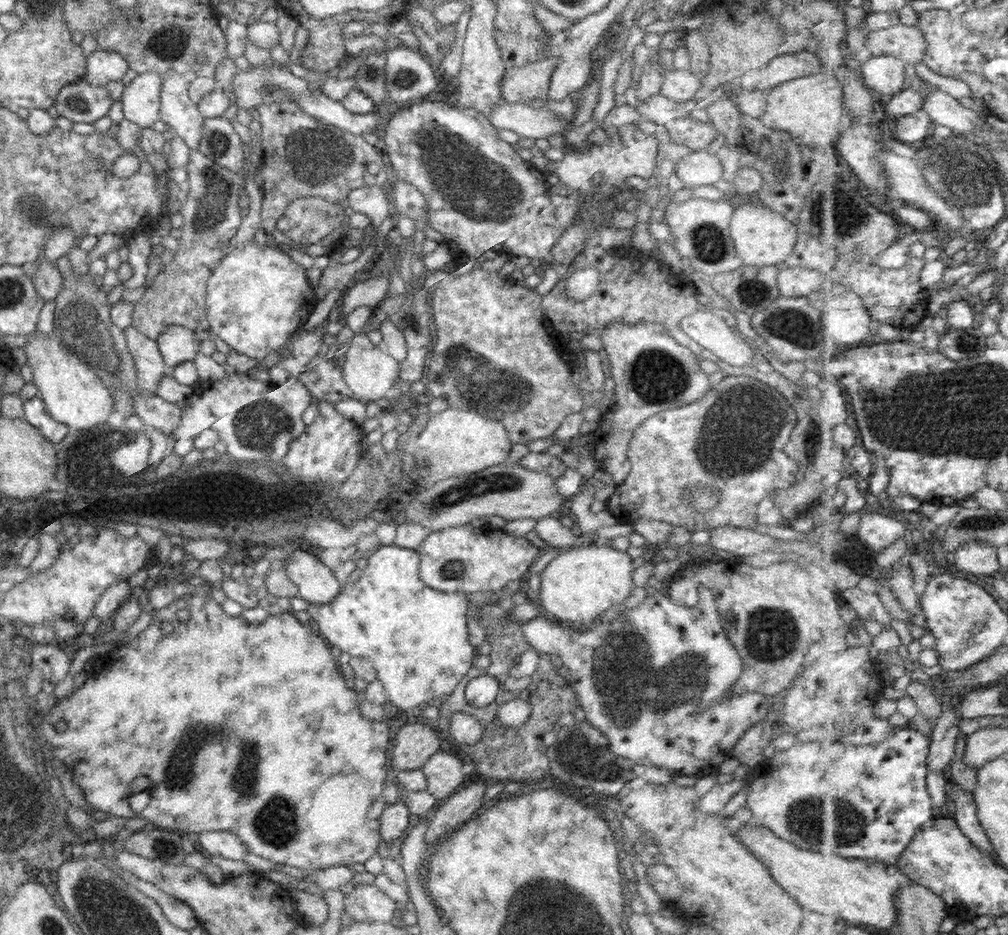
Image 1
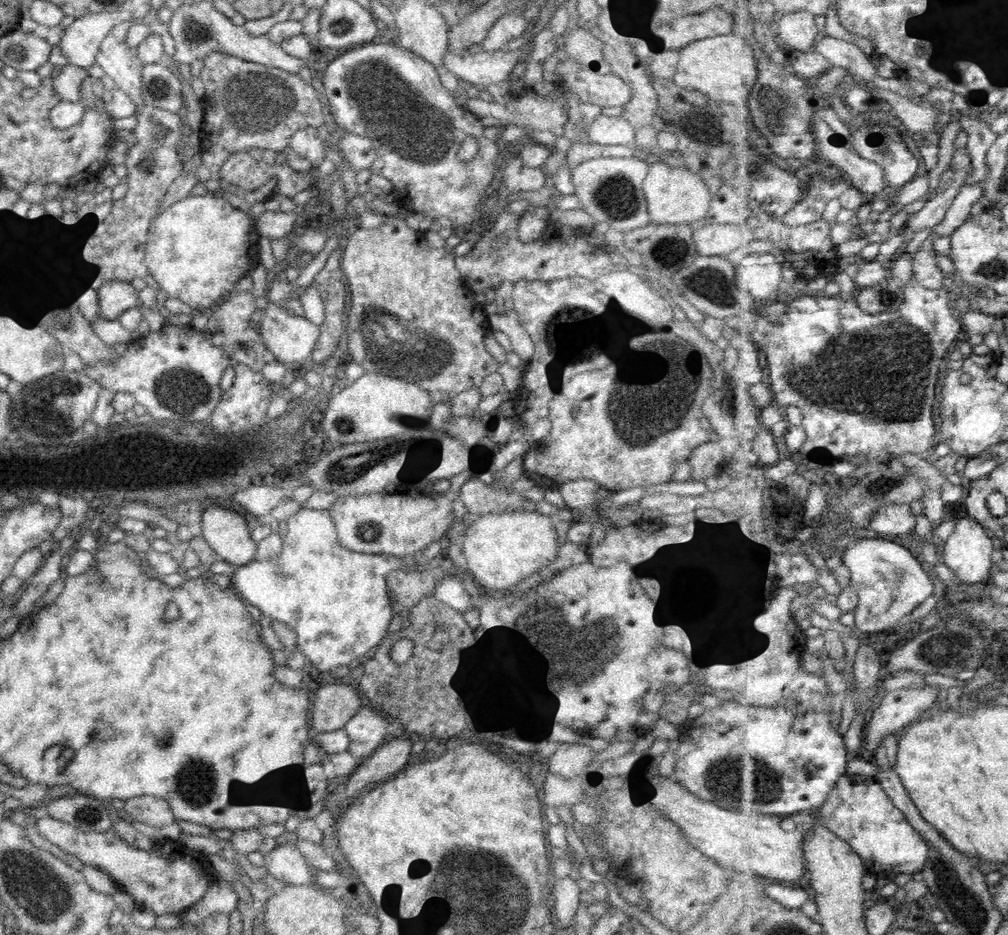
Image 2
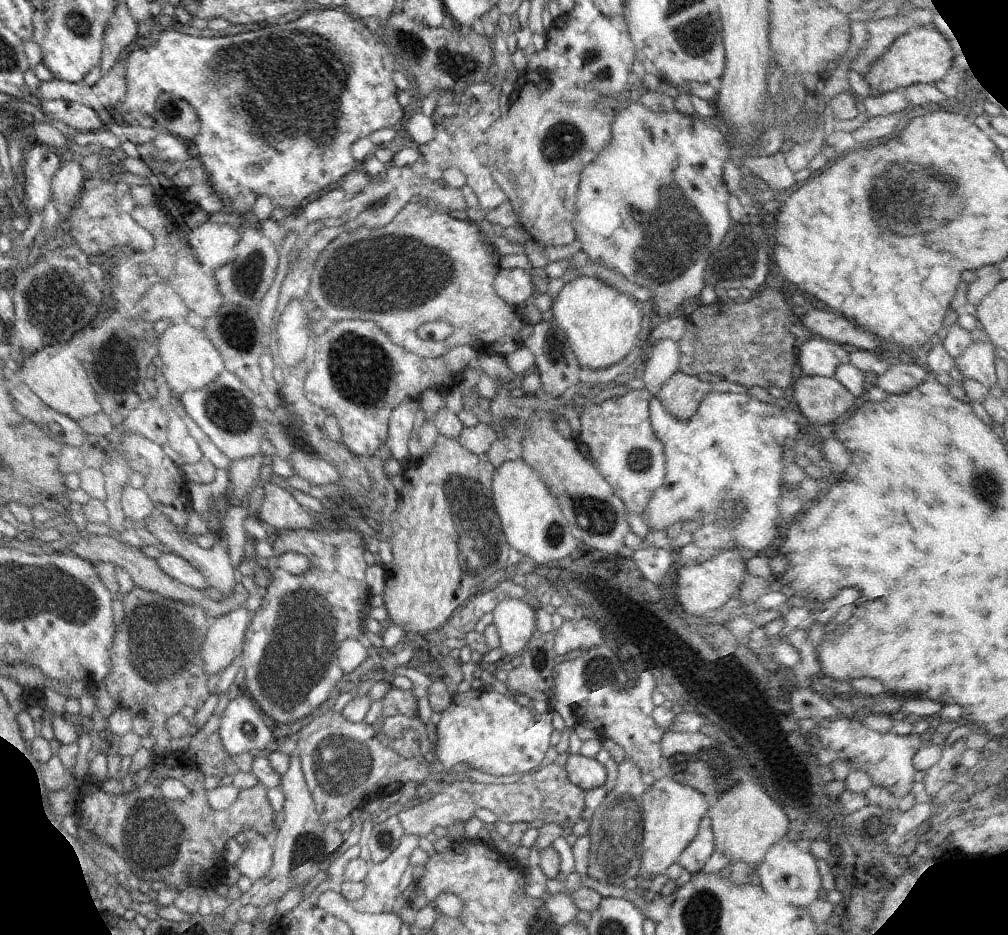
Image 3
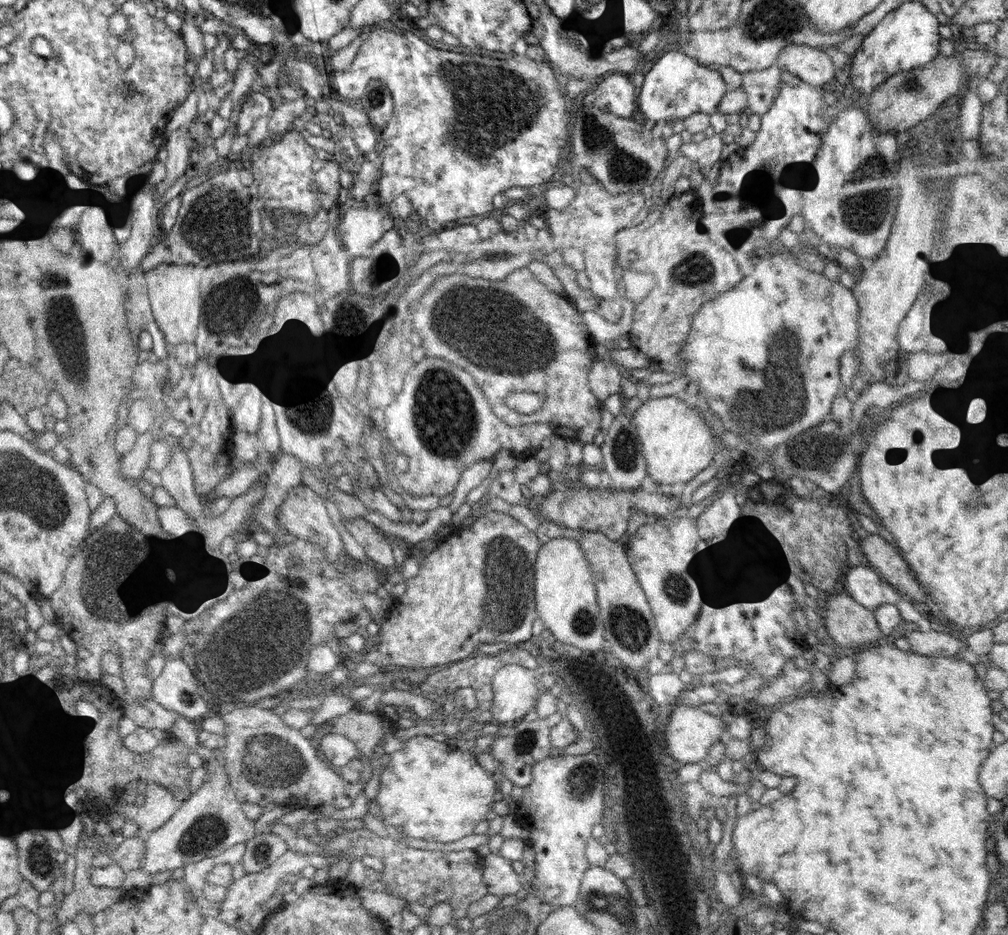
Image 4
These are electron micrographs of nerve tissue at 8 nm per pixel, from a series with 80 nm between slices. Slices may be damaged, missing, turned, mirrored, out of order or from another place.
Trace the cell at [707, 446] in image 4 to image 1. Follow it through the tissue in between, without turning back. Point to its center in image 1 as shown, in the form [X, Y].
[577, 585]

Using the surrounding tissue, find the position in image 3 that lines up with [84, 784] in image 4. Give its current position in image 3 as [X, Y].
[186, 855]

